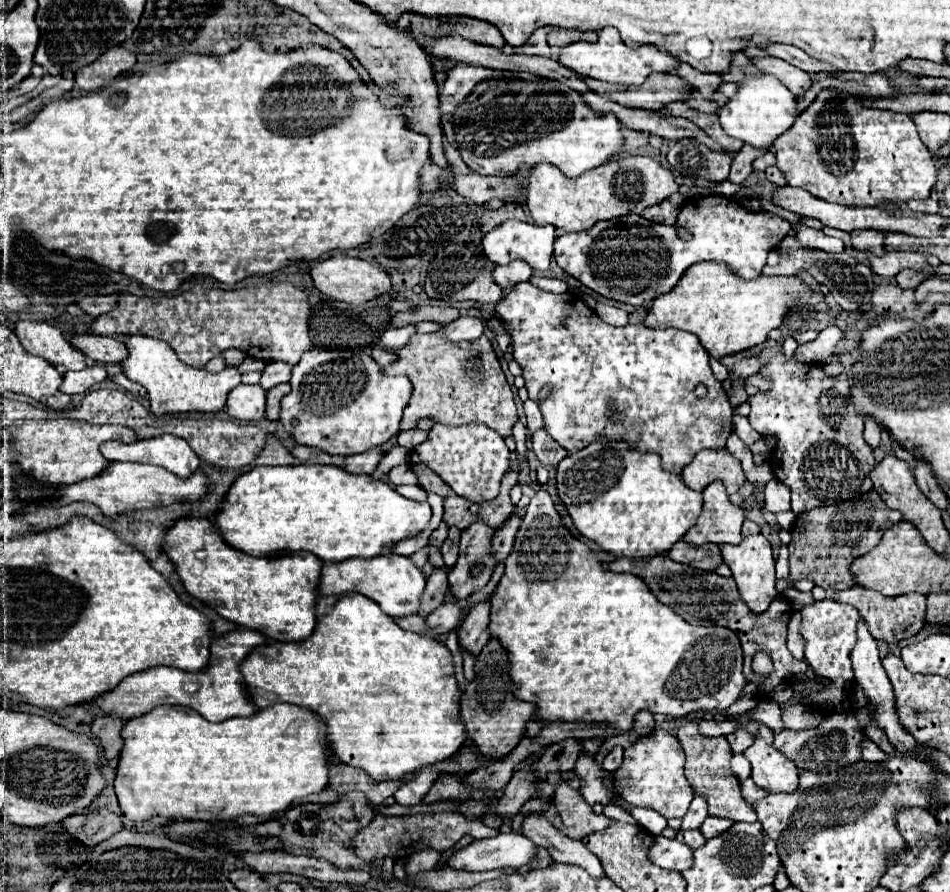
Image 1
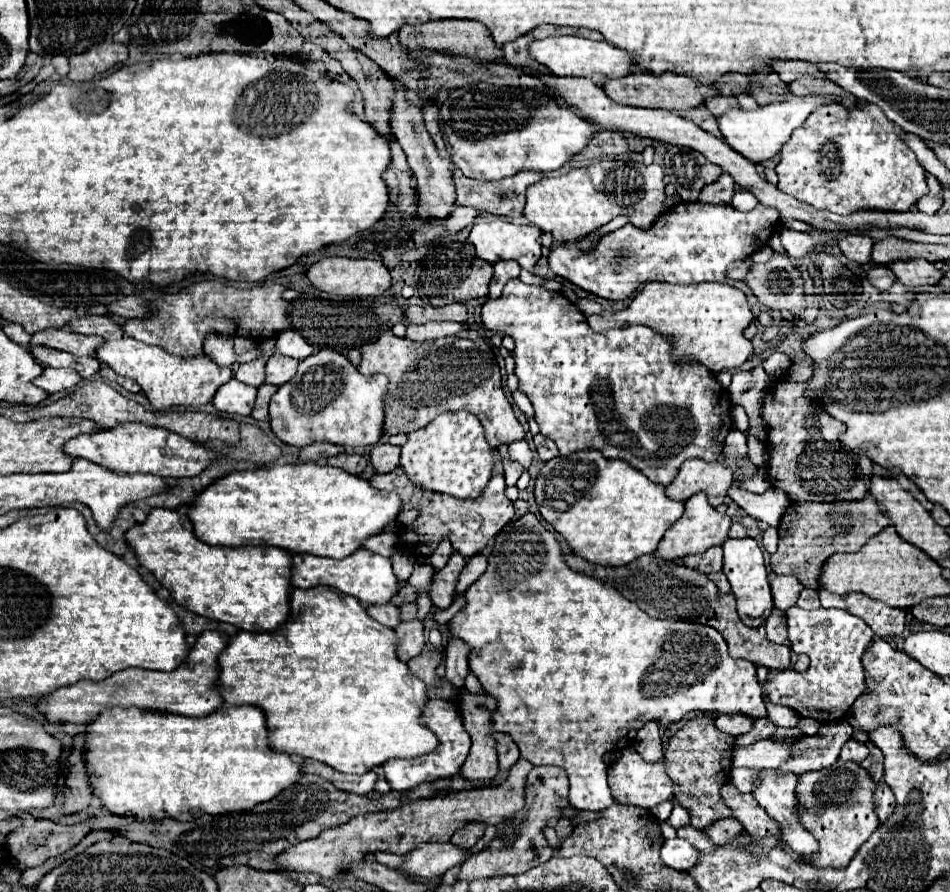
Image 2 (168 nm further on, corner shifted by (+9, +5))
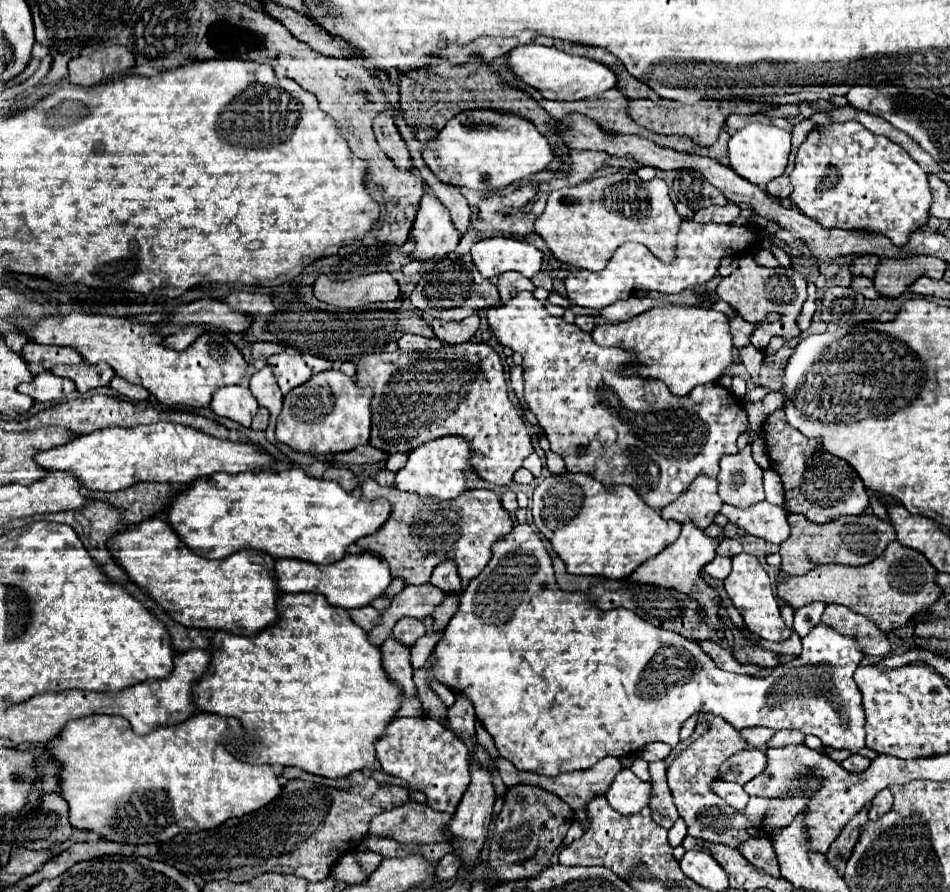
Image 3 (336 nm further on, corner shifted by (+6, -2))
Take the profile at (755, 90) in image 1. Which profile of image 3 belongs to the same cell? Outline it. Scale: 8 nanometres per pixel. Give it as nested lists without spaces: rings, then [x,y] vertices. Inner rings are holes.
[[[751,123],[743,129],[735,131],[729,139],[729,167],[741,175],[743,179],[763,185],[771,179],[783,175],[787,167],[787,157],[791,153],[791,131],[775,127],[775,125],[763,125],[763,123]]]

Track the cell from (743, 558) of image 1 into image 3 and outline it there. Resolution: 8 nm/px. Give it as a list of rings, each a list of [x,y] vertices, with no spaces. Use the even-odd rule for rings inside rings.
[[[739,553],[733,559],[733,569],[731,575],[725,579],[725,591],[731,597],[733,605],[739,609],[745,627],[759,635],[761,639],[769,639],[769,641],[783,641],[791,635],[791,631],[785,627],[781,615],[779,615],[779,603],[771,591],[771,581],[767,571],[763,569],[763,565],[757,561],[755,555],[749,553]]]

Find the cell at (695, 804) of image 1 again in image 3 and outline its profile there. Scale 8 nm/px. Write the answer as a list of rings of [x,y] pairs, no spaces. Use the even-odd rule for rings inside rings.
[[[679,817],[675,821],[675,825],[669,829],[669,843],[671,843],[671,847],[681,845],[681,841],[685,839],[685,835],[687,835],[687,827],[685,827],[685,821]]]

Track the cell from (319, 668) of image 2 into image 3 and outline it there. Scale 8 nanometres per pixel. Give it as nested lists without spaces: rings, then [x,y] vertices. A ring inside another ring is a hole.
[[[319,593],[281,595],[281,599],[277,599],[277,607],[281,607],[281,619],[273,627],[267,627],[265,631],[261,631],[259,635],[253,635],[253,637],[241,635],[239,637],[239,635],[225,633],[225,631],[215,633],[215,637],[213,637],[215,651],[213,651],[209,669],[207,669],[205,677],[193,687],[195,705],[199,707],[199,711],[205,711],[205,713],[217,713],[223,717],[239,719],[243,723],[243,727],[247,729],[247,737],[241,741],[239,751],[247,753],[247,757],[251,757],[253,763],[269,763],[269,765],[283,765],[283,767],[293,765],[293,767],[305,769],[307,773],[327,777],[327,779],[343,779],[343,777],[351,775],[353,771],[371,769],[375,763],[375,743],[377,743],[377,739],[383,737],[391,719],[395,719],[395,715],[401,707],[401,699],[403,699],[403,689],[393,679],[389,679],[389,675],[385,673],[385,669],[381,665],[381,649],[369,641],[367,631],[363,631],[357,623],[353,623],[347,609],[331,605]]]

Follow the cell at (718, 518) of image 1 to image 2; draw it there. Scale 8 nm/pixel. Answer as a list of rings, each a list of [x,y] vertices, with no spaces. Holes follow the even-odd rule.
[[[700,492],[696,496],[692,496],[690,500],[686,500],[686,510],[684,510],[684,516],[666,532],[666,536],[660,540],[654,556],[660,558],[660,560],[666,560],[666,562],[676,562],[684,556],[690,556],[690,554],[702,554],[706,552],[708,548],[712,546],[718,546],[718,544],[724,544],[726,538],[728,538],[728,528],[730,528],[730,518],[726,514],[720,514],[716,512],[716,508],[712,508],[706,500],[706,496]]]

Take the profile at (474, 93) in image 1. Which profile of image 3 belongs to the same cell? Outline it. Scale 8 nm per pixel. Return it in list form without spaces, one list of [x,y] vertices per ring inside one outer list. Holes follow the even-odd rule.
[[[495,109],[457,113],[423,149],[427,167],[445,183],[469,189],[503,189],[513,181],[545,171],[555,159],[549,139],[527,119]]]

